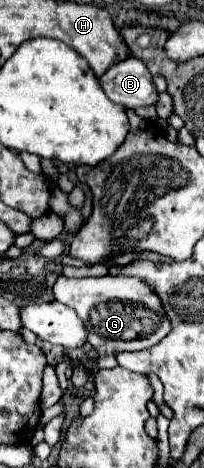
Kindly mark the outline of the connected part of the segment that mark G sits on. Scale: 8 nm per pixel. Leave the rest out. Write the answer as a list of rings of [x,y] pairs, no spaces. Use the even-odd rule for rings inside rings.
[[[103,275],[83,279],[59,277],[53,287],[53,293],[57,301],[73,307],[85,321],[89,343],[95,347],[99,355],[141,351],[159,343],[171,331],[171,319],[167,317],[159,295],[139,277],[129,275]]]

